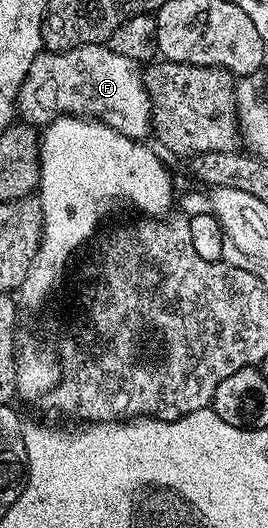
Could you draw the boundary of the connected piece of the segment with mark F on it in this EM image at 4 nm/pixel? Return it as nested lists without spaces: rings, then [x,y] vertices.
[[[87,44],[65,52],[41,50],[30,65],[30,74],[22,82],[16,96],[16,107],[19,115],[33,126],[47,126],[59,116],[74,115],[101,120],[106,126],[137,142],[143,141],[143,136],[152,132],[152,103],[144,85],[141,65],[130,58],[122,58],[122,54],[114,54],[114,50],[103,44]]]

